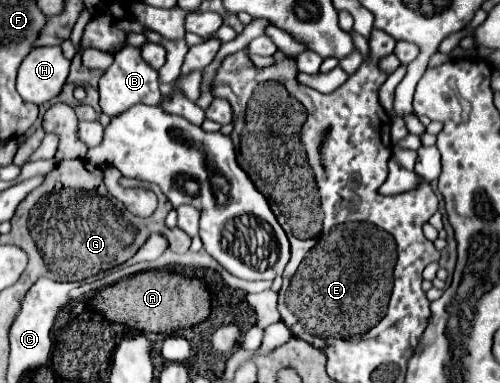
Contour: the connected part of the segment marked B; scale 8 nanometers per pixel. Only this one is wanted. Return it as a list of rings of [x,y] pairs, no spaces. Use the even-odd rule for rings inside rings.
[[[125,46],[115,54],[113,64],[103,72],[103,76],[99,80],[99,106],[107,116],[117,116],[117,114],[129,110],[133,104],[149,104],[149,106],[161,104],[159,76],[157,76],[157,70],[153,70],[141,58],[139,48]]]

